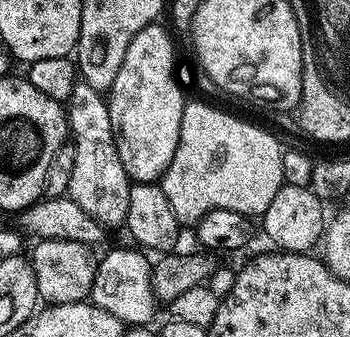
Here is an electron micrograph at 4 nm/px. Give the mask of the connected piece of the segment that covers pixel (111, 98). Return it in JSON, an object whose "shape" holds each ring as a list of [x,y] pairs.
{"shape":[[[156,22],[145,26],[129,42],[121,70],[117,70],[117,78],[113,78],[113,86],[105,96],[117,154],[121,154],[128,177],[141,184],[158,181],[173,162],[185,103],[175,77],[175,44],[161,25]]]}

